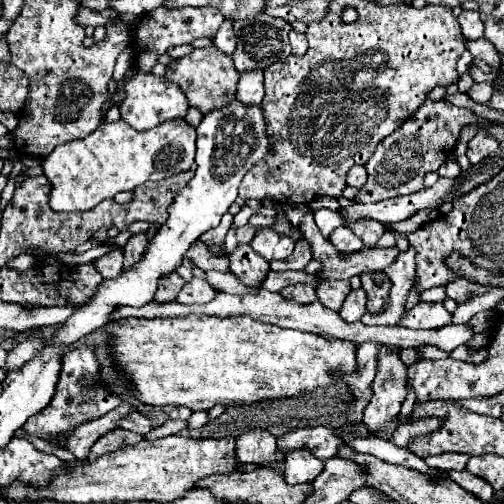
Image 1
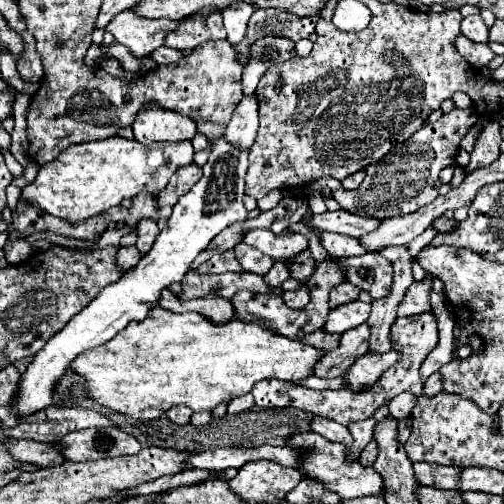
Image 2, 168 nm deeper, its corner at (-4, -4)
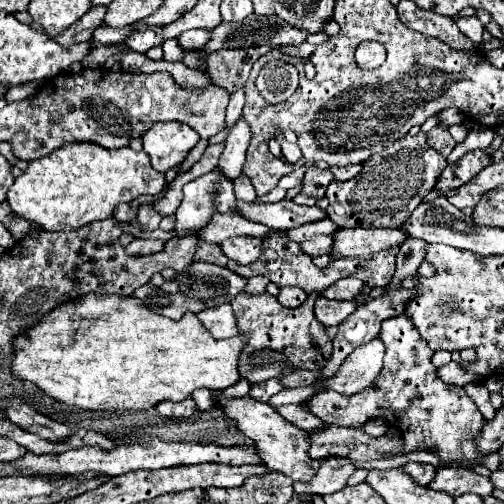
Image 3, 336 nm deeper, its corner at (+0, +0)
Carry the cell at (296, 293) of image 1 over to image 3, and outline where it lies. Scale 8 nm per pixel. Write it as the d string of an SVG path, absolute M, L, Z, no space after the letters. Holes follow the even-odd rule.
M282 287L280 289L280 295L278 295L278 301L284 305L284 307L298 307L302 305L306 299L306 293L302 289L296 289L296 287Z

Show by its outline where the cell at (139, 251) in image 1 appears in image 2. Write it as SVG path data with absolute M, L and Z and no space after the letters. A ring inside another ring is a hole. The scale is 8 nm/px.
M144 219L138 223L136 227L136 233L138 233L138 241L136 241L136 247L140 249L140 253L148 253L148 249L154 245L160 229L156 225L156 221L152 219Z

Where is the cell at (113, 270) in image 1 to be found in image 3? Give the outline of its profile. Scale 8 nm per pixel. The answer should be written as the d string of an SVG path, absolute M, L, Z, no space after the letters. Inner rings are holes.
M134 239L130 245L124 247L126 253L134 255L134 257L142 257L142 255L152 255L158 253L160 249L164 249L164 241L150 241L150 239Z

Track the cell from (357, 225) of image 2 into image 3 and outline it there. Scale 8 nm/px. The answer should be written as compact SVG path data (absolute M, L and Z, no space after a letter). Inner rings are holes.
M238 201L240 205L240 215L246 215L252 221L260 221L264 225L268 225L270 229L292 229L304 223L312 223L312 221L322 221L322 219L330 219L330 215L326 213L326 209L320 209L318 205L296 205L294 201L278 201L278 203L270 203L270 205L260 205L260 203L244 203Z

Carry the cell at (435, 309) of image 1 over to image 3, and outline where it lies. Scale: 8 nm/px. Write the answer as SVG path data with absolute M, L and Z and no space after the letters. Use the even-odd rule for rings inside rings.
M400 315L400 317L392 317L388 321L382 323L382 331L380 331L380 339L386 345L386 355L384 355L384 367L382 373L376 377L376 381L364 389L358 395L346 397L346 395L330 395L332 391L322 391L316 393L310 401L308 401L308 409L310 413L318 415L324 423L334 423L334 425L342 425L342 427L364 427L366 417L384 417L388 421L390 427L398 429L402 433L404 439L404 453L412 453L412 451L428 451L436 457L440 457L444 467L452 467L454 463L458 465L476 465L476 461L482 461L486 455L480 453L480 449L476 447L476 439L480 437L480 431L484 427L484 417L478 411L476 403L470 399L470 395L466 393L464 387L458 385L446 385L436 377L436 367L430 363L432 357L432 349L428 347L428 343L420 337L418 329L414 327L414 321L408 315Z

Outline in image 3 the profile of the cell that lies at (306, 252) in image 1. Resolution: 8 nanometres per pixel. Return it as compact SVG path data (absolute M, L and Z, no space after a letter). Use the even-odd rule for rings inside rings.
M252 277L248 279L248 285L246 285L246 291L256 295L256 293L264 293L266 291L266 285L270 283L268 277Z

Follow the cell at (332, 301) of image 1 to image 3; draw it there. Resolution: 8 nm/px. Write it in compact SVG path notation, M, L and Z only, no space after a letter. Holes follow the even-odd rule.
M340 279L336 281L334 285L330 285L322 295L326 299L338 299L338 301L344 301L344 299L356 299L360 295L360 291L364 289L364 283L360 279Z

